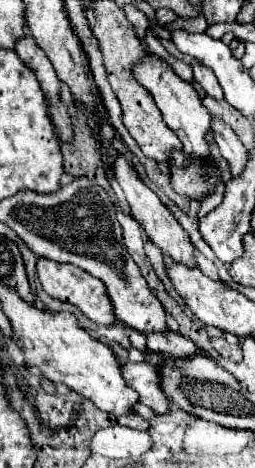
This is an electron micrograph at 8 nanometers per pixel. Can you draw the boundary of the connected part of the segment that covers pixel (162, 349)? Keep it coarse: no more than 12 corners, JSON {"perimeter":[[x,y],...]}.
{"perimeter":[[170,329],[146,333],[150,351],[168,359],[194,355],[196,345]]}

